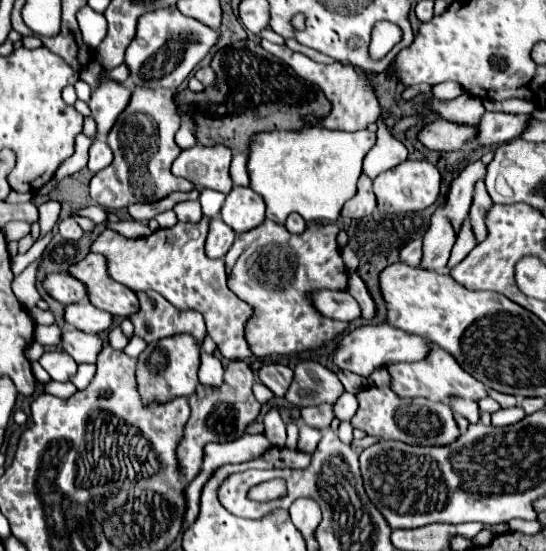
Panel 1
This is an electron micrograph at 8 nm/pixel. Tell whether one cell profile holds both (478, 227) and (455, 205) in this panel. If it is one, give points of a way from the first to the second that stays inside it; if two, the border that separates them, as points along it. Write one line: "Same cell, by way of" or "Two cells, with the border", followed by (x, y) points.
Two cells, with the border (467, 218), (472, 204), (475, 184), (479, 182), (481, 178), (485, 178)

